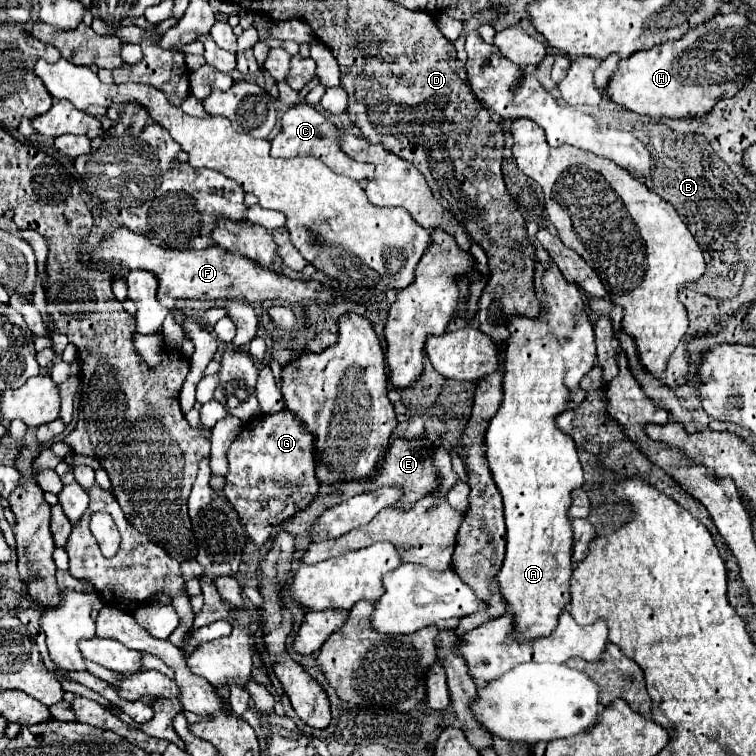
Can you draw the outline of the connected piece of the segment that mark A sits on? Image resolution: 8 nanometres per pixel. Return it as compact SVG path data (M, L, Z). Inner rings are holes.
M549 263L545 267L545 273L543 273L543 291L547 295L545 303L547 303L547 309L541 309L539 317L535 319L527 319L527 317L511 317L507 329L509 329L509 337L507 337L507 343L505 343L505 361L503 361L503 401L497 409L497 413L493 415L489 427L487 427L487 433L485 433L485 457L489 461L489 471L493 475L493 481L503 497L504 505L504 518L507 523L507 555L505 555L505 561L503 561L503 567L497 575L497 581L499 581L499 587L501 587L501 593L509 605L509 611L513 613L515 617L515 627L517 627L517 637L523 637L523 639L529 639L529 637L545 637L549 635L555 627L557 627L557 619L559 615L563 613L565 609L565 603L571 599L571 573L573 573L573 565L571 565L571 523L569 523L569 517L567 517L567 511L571 507L571 491L573 489L579 489L583 485L583 469L581 469L581 463L579 463L579 457L577 457L577 449L575 449L575 443L571 437L567 437L565 433L561 433L555 425L555 415L563 413L569 409L571 401L577 401L577 399L585 399L585 391L579 387L579 381L591 371L591 367L595 365L595 341L593 341L593 325L585 313L585 299L581 295L581 291L567 283L565 277L559 273L557 265L555 263Z

